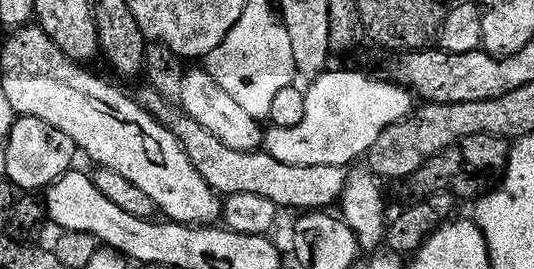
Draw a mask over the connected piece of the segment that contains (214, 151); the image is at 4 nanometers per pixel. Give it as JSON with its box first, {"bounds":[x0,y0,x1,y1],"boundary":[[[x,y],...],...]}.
{"bounds":[140,88,348,212],"boundary":[[[149,88],[143,90],[143,94],[140,96],[143,109],[178,139],[184,152],[188,154],[188,160],[192,162],[192,168],[196,168],[196,172],[200,172],[200,176],[204,176],[204,180],[212,187],[215,194],[219,196],[240,196],[249,192],[252,196],[264,196],[264,200],[272,200],[272,204],[276,204],[283,211],[298,210],[297,212],[326,212],[331,209],[330,205],[333,202],[335,205],[341,199],[348,181],[347,167],[333,166],[332,164],[316,164],[315,166],[284,164],[280,160],[276,160],[276,156],[265,153],[261,149],[237,150],[236,148],[228,148],[224,144],[220,144],[220,140],[216,140],[216,136],[212,136],[212,132],[208,132],[208,128],[200,128],[200,124],[196,124],[185,114],[175,109],[165,98],[161,98],[155,90]]]}

